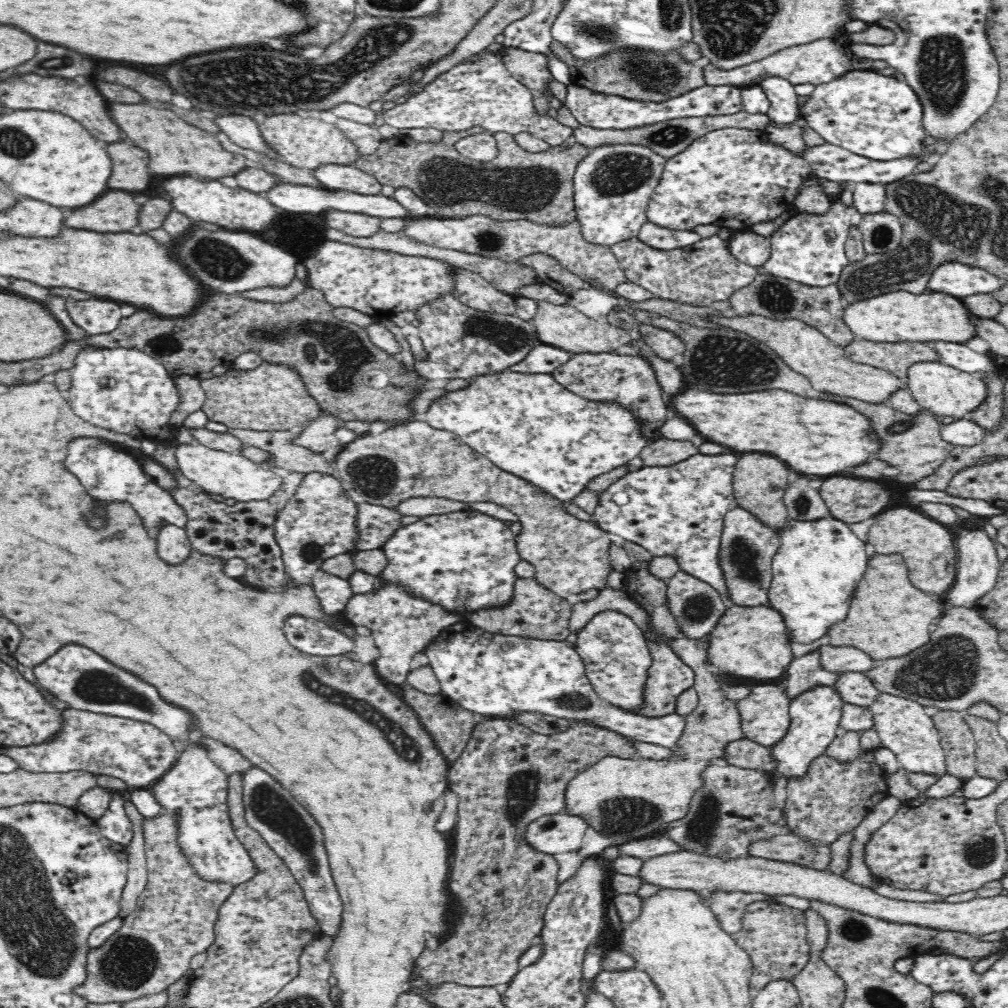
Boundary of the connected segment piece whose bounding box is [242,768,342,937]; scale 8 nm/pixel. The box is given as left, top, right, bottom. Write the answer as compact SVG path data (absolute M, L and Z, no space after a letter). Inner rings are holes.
M250 768L243 775L243 803L248 826L257 830L270 848L286 863L304 891L311 915L320 925L321 935L334 937L342 922L342 900L338 896L329 865L322 828L316 820L264 770Z

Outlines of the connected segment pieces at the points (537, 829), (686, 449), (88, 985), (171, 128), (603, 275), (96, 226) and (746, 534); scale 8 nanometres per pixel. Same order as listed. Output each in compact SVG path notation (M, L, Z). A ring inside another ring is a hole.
M565 812L544 815L527 824L525 842L532 849L550 855L574 852L582 848L582 836L588 827L583 818Z
M660 438L648 443L639 453L643 466L672 466L699 453L698 441Z
M162 812L155 817L144 817L143 837L145 857L147 860L147 886L137 902L134 912L123 919L118 932L98 948L92 948L86 954L86 980L78 989L78 994L89 1003L128 1002L142 996L158 994L168 986L181 979L190 970L190 959L206 951L215 939L214 926L218 910L222 903L232 894L234 886L224 882L207 882L202 879L188 857L178 845L178 817Z
M110 104L110 116L136 142L150 154L150 172L164 176L194 176L202 180L234 176L246 167L246 158L241 154L222 149L215 134L186 124L170 110L158 110L148 104Z
M434 215L419 219L410 218L401 233L430 246L484 255L484 257L498 257L509 263L518 262L529 254L544 253L554 257L561 266L586 282L594 281L608 291L614 291L616 286L628 281L611 247L586 241L578 219L565 225L554 225L535 223L526 219L496 221L484 215L456 218L438 218Z
M108 192L96 202L74 210L64 226L98 230L98 232L128 232L136 226L140 204L134 202L134 196L128 192Z
M738 505L725 514L723 523L718 560L732 604L752 607L768 605L767 594L773 577L771 562L780 548L779 531Z

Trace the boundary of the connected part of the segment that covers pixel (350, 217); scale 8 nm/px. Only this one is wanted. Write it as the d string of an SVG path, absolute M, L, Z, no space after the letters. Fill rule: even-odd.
M340 210L326 212L324 218L326 218L326 226L338 229L353 237L372 236L378 232L381 223L381 218Z

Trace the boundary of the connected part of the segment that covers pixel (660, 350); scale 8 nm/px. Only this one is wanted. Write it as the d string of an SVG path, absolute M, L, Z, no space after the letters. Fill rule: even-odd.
M642 323L639 325L639 331L640 339L660 358L671 361L675 354L684 355L685 344L673 332Z

